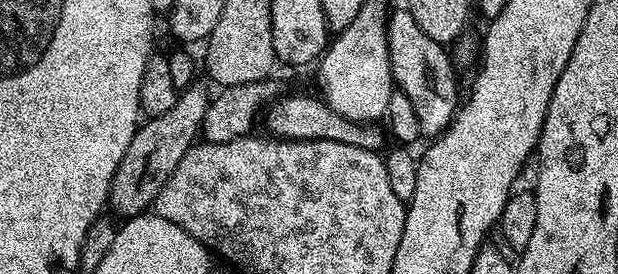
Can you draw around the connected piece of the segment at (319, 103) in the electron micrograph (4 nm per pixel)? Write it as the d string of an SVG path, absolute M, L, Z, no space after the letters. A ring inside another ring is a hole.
M318 94L287 95L284 99L282 97L276 98L266 108L266 115L267 127L271 130L268 132L277 139L341 141L345 145L357 145L357 149L365 149L376 153L382 152L389 143L388 132L378 122L358 123L357 121L349 121L347 117L341 117L341 113L337 113L330 105L323 102Z

